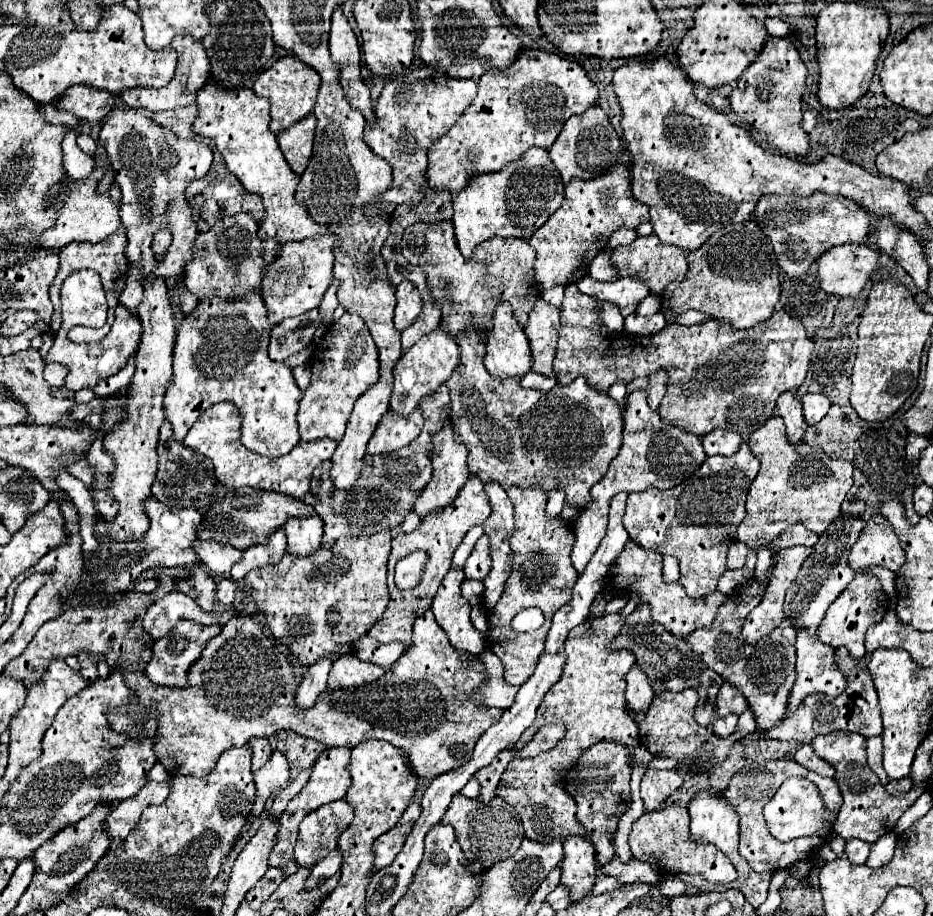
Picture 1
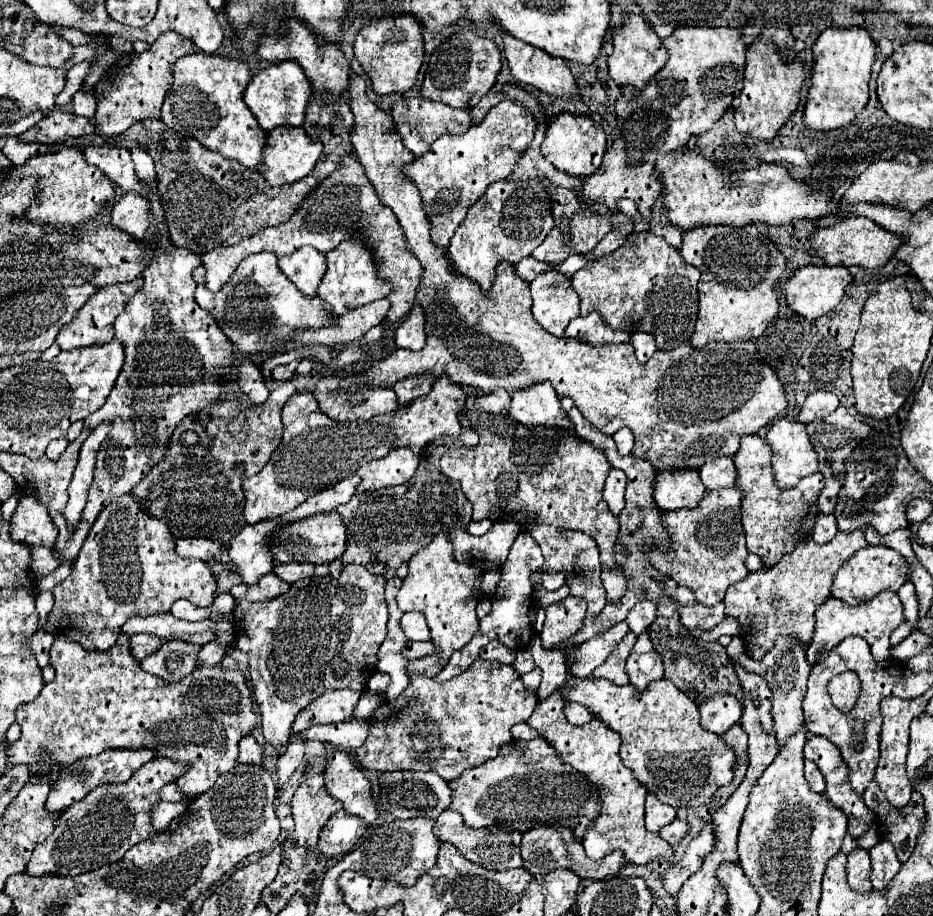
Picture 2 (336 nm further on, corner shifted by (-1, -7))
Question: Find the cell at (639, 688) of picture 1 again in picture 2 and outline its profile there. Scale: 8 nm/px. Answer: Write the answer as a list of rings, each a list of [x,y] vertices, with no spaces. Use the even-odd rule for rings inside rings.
[[[648,631],[640,633],[636,639],[636,645],[630,651],[630,657],[626,661],[626,673],[630,677],[630,683],[638,687],[638,691],[644,691],[650,681],[664,677],[664,667],[660,655],[654,651]]]

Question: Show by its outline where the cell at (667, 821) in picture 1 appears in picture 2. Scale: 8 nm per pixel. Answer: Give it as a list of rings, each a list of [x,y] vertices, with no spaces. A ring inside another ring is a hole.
[[[674,819],[670,825],[666,825],[666,827],[660,829],[660,837],[664,841],[668,841],[670,845],[676,845],[684,837],[686,831],[688,831],[688,823],[680,821],[680,819]]]

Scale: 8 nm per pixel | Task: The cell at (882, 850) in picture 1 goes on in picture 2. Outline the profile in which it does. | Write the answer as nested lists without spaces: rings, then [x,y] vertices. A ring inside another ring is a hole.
[[[886,839],[878,841],[878,845],[870,849],[870,859],[872,859],[870,873],[872,889],[884,889],[892,881],[892,877],[900,871],[900,861],[896,857],[892,843],[888,843]]]

